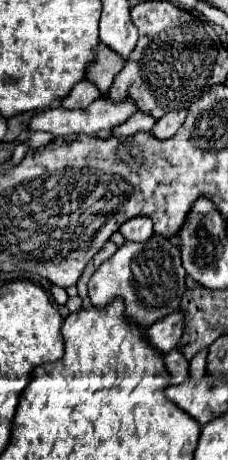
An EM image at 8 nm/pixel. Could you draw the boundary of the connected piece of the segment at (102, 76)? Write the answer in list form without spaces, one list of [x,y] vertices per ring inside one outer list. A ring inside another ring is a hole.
[[[99,45],[97,61],[89,67],[87,79],[93,81],[95,85],[99,85],[101,93],[107,93],[115,75],[117,75],[117,63],[119,63],[119,69],[121,69],[125,65],[125,59],[119,55],[119,61],[117,61],[115,51],[111,51],[107,45]]]

